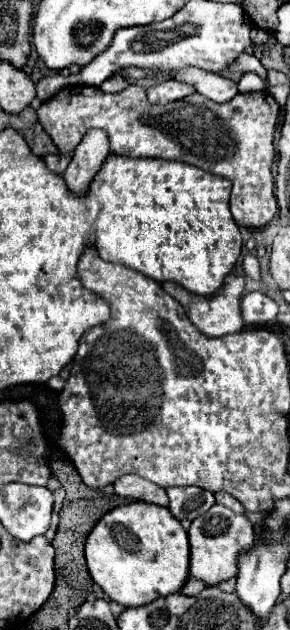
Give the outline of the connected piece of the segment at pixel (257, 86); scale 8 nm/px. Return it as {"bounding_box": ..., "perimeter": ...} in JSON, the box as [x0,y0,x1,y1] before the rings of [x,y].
{"bounding_box":[238,72,266,92],"perimeter":[[[254,72],[242,74],[238,86],[240,86],[240,92],[260,92],[260,90],[266,90],[266,88],[264,88],[264,82],[262,82],[260,76],[254,74]]]}

